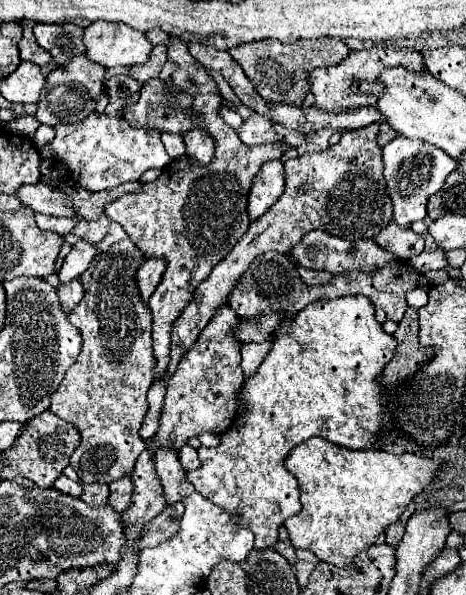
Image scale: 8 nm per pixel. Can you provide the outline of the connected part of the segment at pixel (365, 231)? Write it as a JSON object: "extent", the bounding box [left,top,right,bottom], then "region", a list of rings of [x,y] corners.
{"extent":[168,124,392,374],"region":[[[380,124],[342,132],[340,142],[332,144],[328,150],[320,154],[306,152],[304,156],[288,158],[284,162],[286,190],[282,192],[282,196],[264,216],[250,224],[248,232],[238,240],[238,244],[228,252],[228,256],[220,264],[216,264],[216,268],[212,268],[212,274],[196,288],[194,298],[174,322],[168,374],[176,372],[176,366],[186,354],[186,350],[198,340],[198,334],[212,320],[216,310],[228,302],[232,288],[256,256],[268,250],[290,254],[292,246],[296,246],[300,238],[310,230],[326,230],[328,234],[338,238],[360,240],[374,238],[382,228],[390,224],[392,200],[388,196],[382,176],[384,164],[382,148],[376,140],[378,132]]]}

